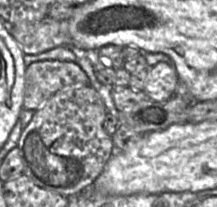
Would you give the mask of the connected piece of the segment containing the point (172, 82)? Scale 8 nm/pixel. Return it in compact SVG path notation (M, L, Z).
M158 62L148 72L143 92L147 99L165 101L176 94L179 77L173 66Z

